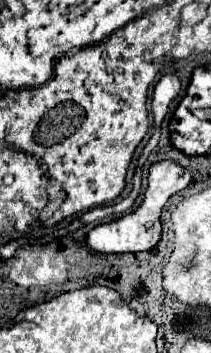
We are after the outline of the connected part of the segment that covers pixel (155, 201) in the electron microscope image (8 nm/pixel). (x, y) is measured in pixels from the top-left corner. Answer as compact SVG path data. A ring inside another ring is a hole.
M158 161L158 163L154 163L150 167L148 189L146 189L142 205L136 211L124 215L118 221L96 225L88 233L88 245L94 251L100 251L100 253L138 253L138 251L150 251L160 241L160 233L162 233L160 213L162 213L162 207L166 205L166 201L174 193L182 191L190 181L192 181L192 173L188 169L184 169L184 167L180 167L174 161Z

